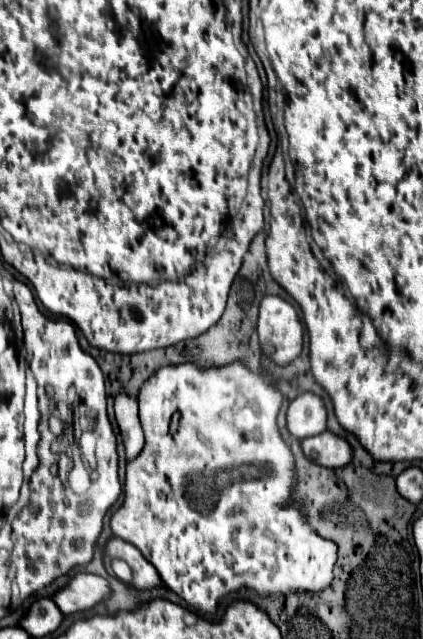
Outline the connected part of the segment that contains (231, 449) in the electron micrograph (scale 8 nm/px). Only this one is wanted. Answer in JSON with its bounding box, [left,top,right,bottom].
[111,360,337,614]

